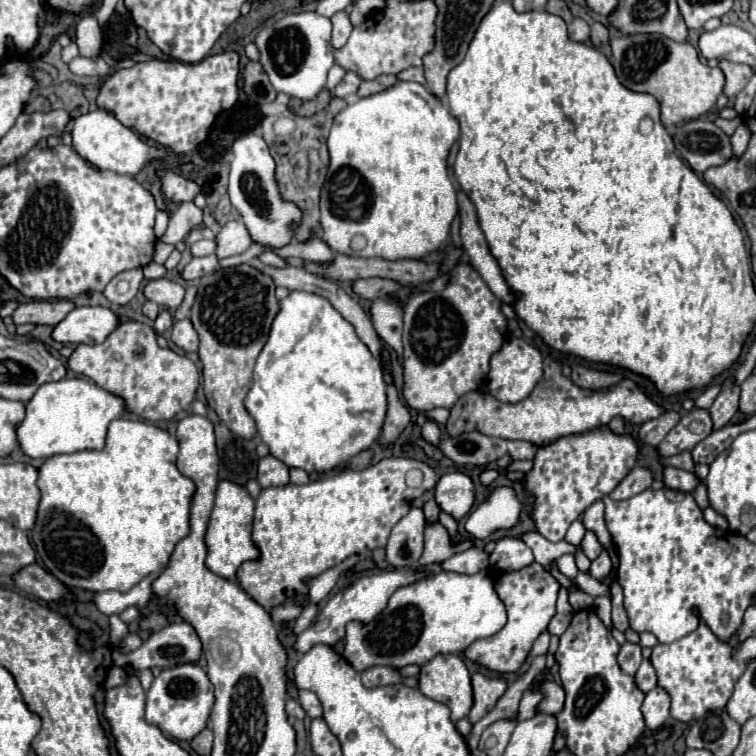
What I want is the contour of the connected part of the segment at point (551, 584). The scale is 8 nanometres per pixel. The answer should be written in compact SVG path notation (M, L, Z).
M532 563L530 567L524 567L514 573L498 575L496 591L498 591L498 597L506 605L508 623L496 635L474 641L466 649L466 657L498 673L516 673L520 665L526 661L536 637L548 627L550 619L554 617L558 589L560 589L560 583L538 563Z

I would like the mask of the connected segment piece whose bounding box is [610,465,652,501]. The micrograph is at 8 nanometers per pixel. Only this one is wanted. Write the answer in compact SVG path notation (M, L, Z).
M634 467L622 481L620 485L610 493L610 499L614 501L622 501L622 499L630 499L642 491L646 491L652 485L652 473L644 467Z

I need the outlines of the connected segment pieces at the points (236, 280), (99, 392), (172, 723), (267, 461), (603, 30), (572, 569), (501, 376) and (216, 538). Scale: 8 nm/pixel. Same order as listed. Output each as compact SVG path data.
M248 263L218 269L198 279L196 285L198 295L192 305L190 321L200 337L198 357L202 363L206 401L236 437L252 439L256 435L256 423L244 407L244 397L252 385L254 361L278 313L278 299L274 297L276 285Z
M60 379L42 385L26 407L26 419L18 425L20 449L32 459L48 459L60 453L102 449L110 421L126 413L126 401L88 379Z
M196 663L164 669L146 693L146 721L158 725L178 741L192 741L204 727L214 705L214 687L206 671Z
M268 455L262 457L258 463L258 483L262 487L276 487L276 485L286 485L288 479L288 467L278 461L276 457Z
M594 23L592 25L592 33L590 33L590 41L596 47L602 47L608 43L608 27L604 23Z
M566 555L566 557L560 557L560 559L556 561L556 565L558 565L558 571L560 571L564 577L568 577L568 579L574 579L576 573L578 573L576 563L574 563L574 561L568 561L568 555Z
M510 339L502 345L498 353L490 359L490 373L488 373L488 393L502 403L518 403L526 399L536 383L542 377L542 355L536 347L526 343L524 339Z
M220 481L216 491L216 505L212 509L204 543L208 547L206 567L222 579L236 581L236 571L244 561L256 561L260 557L258 547L252 541L252 517L254 517L254 499L244 487L238 487L230 481Z

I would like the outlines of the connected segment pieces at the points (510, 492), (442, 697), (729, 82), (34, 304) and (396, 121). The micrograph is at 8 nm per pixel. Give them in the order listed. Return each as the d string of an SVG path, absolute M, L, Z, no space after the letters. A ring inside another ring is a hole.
M496 487L466 517L464 531L476 541L484 541L496 531L508 531L518 525L522 509L524 505L512 487Z
M438 655L426 665L422 665L420 671L420 691L444 705L452 711L452 721L464 719L472 705L472 685L470 685L470 671L466 669L466 663L456 655Z
M720 61L720 69L726 75L726 87L724 87L724 95L728 95L730 99L742 91L746 87L746 83L752 77L752 69L748 65L740 65L740 63L732 63L732 61Z
M30 301L20 305L12 313L12 321L16 325L34 323L34 325L58 325L76 305L72 301Z
M398 81L380 93L344 107L330 127L330 167L320 195L322 239L328 247L350 257L382 257L388 261L422 259L436 251L448 239L450 223L458 213L456 187L446 167L448 151L458 137L458 121L454 121L446 103L414 81ZM358 235L364 239L362 249L352 245Z

